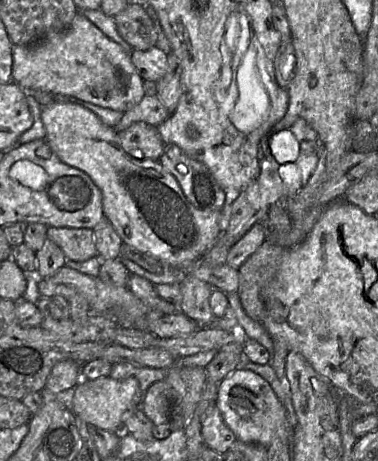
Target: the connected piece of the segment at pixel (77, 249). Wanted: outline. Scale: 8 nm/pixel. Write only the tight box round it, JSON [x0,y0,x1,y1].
[46,227,97,262]

